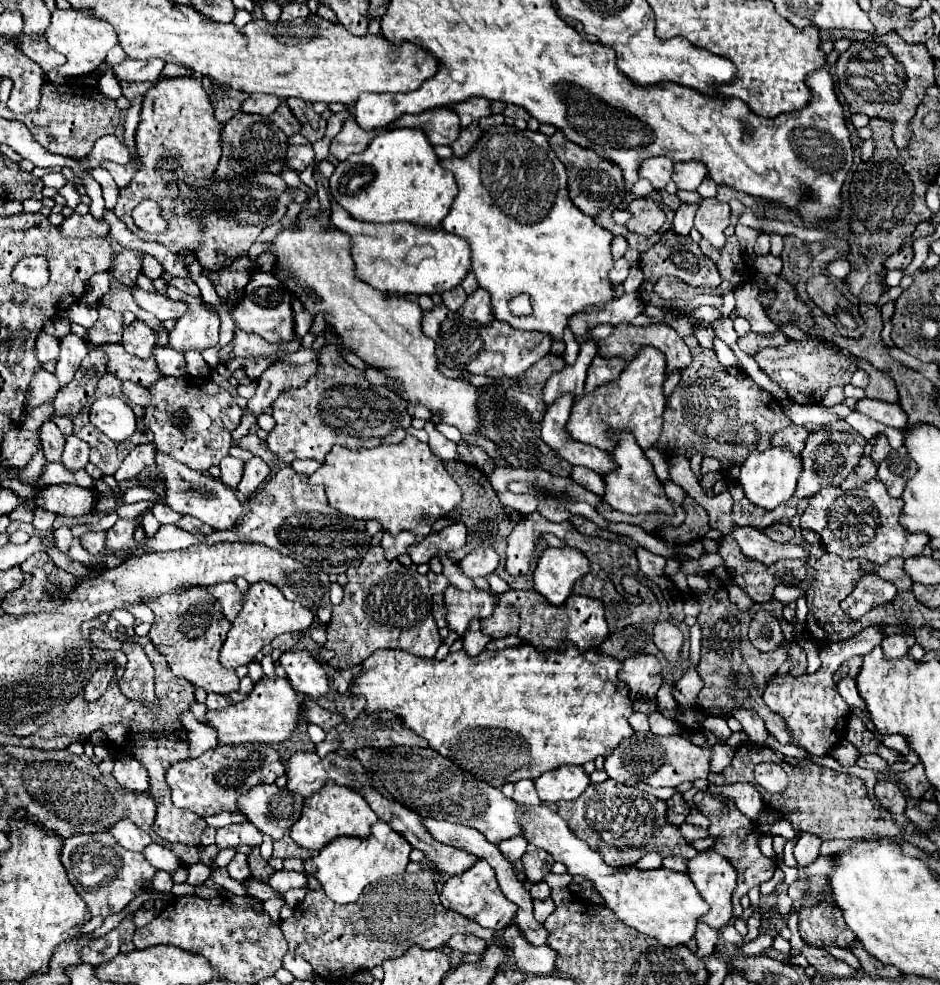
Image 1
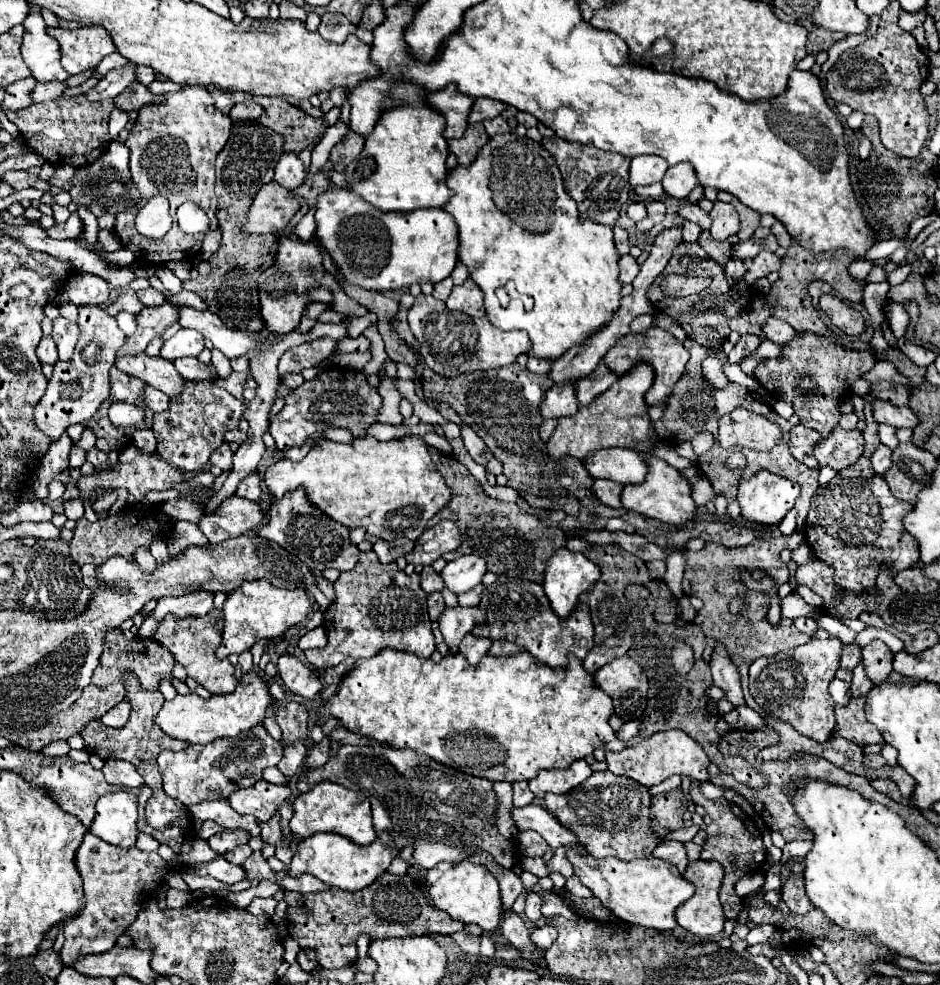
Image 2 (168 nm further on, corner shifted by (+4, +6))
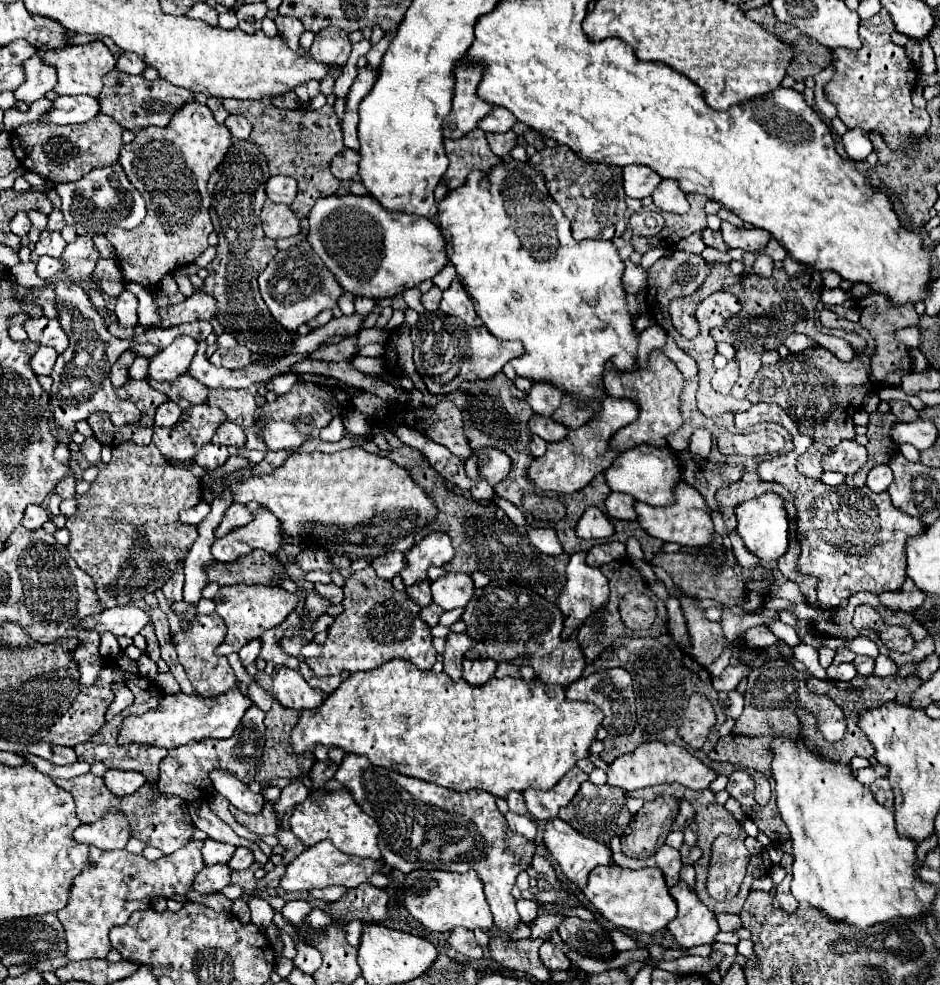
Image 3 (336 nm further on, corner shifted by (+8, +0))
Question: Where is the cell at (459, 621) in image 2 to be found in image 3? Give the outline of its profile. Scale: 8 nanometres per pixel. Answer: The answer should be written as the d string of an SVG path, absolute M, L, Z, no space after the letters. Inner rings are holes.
M462 632L462 634L448 634L446 636L446 650L444 650L444 672L452 680L460 680L462 676L462 658L464 654L474 646L474 640Z

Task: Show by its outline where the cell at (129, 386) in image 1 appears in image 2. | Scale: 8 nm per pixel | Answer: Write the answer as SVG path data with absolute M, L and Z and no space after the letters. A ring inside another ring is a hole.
M146 386L144 392L146 392L146 406L148 406L152 412L168 410L168 406L170 406L170 396L166 396L164 392L160 392L160 390L152 388L152 386Z

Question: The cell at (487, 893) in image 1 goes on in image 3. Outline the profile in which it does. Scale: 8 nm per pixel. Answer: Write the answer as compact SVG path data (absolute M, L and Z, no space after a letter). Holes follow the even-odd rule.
M414 870L404 878L402 900L408 912L434 932L452 932L458 926L468 930L492 928L490 908L484 898L484 884L476 870L468 870L466 874L444 870Z

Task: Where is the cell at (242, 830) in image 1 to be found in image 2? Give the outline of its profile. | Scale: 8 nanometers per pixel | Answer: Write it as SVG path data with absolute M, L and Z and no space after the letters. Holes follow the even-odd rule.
M224 830L222 834L214 834L208 844L214 852L218 854L226 854L230 850L234 850L238 844L246 844L250 840L250 834L244 830Z

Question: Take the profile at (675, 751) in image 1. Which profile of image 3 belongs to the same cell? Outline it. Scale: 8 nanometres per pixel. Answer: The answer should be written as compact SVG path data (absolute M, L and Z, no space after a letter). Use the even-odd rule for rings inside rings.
M658 740L640 744L634 752L616 758L608 768L608 784L618 786L626 792L634 792L634 790L664 784L664 782L678 782L692 790L704 790L710 786L712 780L716 780L714 770L710 770L702 760L698 760L686 748L672 742L658 742Z

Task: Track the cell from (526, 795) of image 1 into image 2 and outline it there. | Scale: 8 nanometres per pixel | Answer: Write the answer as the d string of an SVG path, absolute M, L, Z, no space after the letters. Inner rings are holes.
M514 782L512 788L514 788L514 806L516 808L522 808L522 806L528 806L530 802L534 802L534 794L530 794L528 782Z

